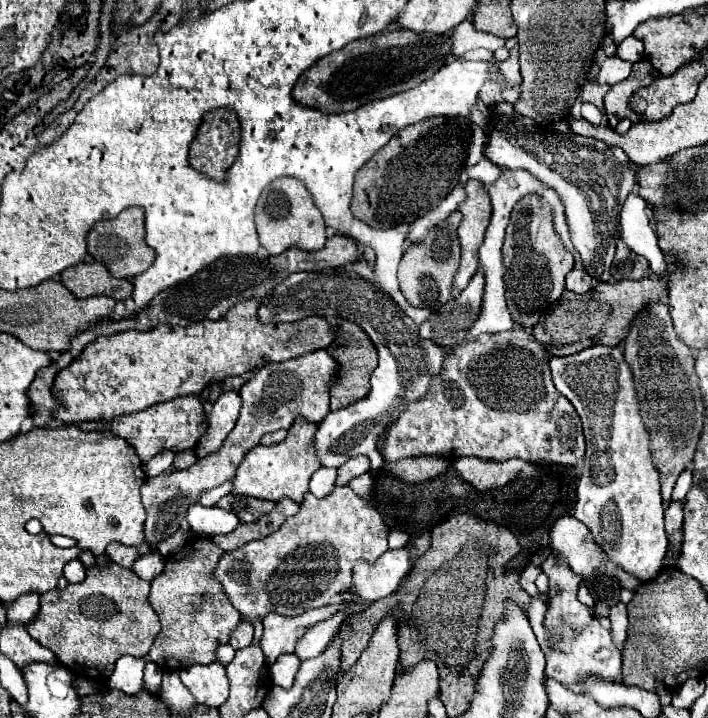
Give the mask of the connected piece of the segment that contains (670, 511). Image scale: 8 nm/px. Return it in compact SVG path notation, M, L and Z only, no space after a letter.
M674 501L669 508L665 510L665 531L668 539L670 539L671 535L682 526L683 508L684 505L682 501Z

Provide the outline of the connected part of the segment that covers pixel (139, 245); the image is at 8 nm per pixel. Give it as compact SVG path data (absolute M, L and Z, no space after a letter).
M139 206L125 208L117 218L113 220L101 220L93 224L93 228L87 232L87 252L101 264L109 268L109 274L115 278L133 278L141 272L145 272L153 260L155 254L147 248L145 240L145 214Z

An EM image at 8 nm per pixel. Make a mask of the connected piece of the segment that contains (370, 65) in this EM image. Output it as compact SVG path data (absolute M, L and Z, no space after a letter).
M385 30L369 38L351 42L345 48L341 48L341 52L333 52L333 56L325 56L317 60L317 64L313 64L313 68L307 68L303 76L297 80L291 96L297 104L315 108L319 112L329 112L329 114L349 112L359 108L361 104L367 104L369 100L393 96L395 92L403 92L413 86L419 86L423 80L431 78L445 64L445 56L449 56L449 46L451 46L449 38L439 34L413 34L409 30L401 30L401 32Z

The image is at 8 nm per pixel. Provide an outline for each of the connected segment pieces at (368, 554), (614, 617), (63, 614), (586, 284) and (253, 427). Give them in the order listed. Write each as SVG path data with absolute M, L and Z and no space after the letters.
M349 486L333 488L333 494L325 498L305 494L299 514L285 520L277 532L221 556L215 576L243 616L229 644L235 650L249 646L253 642L249 622L255 618L265 618L269 612L299 616L309 608L327 606L339 594L349 592L355 562L375 562L387 550L387 534L389 528L381 514Z
M615 604L609 612L609 620L611 620L611 630L613 630L613 642L615 646L621 650L627 638L627 608L625 604Z
M119 564L93 566L87 568L87 576L83 582L69 584L65 590L49 590L41 594L41 608L37 612L37 620L33 620L33 624L27 624L27 632L39 644L49 648L57 656L59 664L69 668L73 676L87 678L97 686L107 686L115 660L125 654L135 658L147 656L155 636L159 634L161 628L159 618L151 608L147 596L149 596L149 582L139 580L139 576L133 570L121 568Z
M575 264L575 268L567 276L567 290L575 292L575 294L585 294L591 286L593 286L593 278L583 270L583 264L581 264L581 268L577 268L577 264Z
M315 350L293 360L267 364L241 388L243 408L235 428L225 438L221 450L197 460L187 470L175 470L171 474L159 474L149 478L141 486L143 506L147 510L145 538L149 544L159 544L163 538L177 532L181 520L185 518L189 504L197 504L201 492L207 492L227 480L233 480L237 466L245 458L249 448L255 448L263 434L289 428L297 416L319 424L329 412L329 386L335 382L337 364L325 350Z

